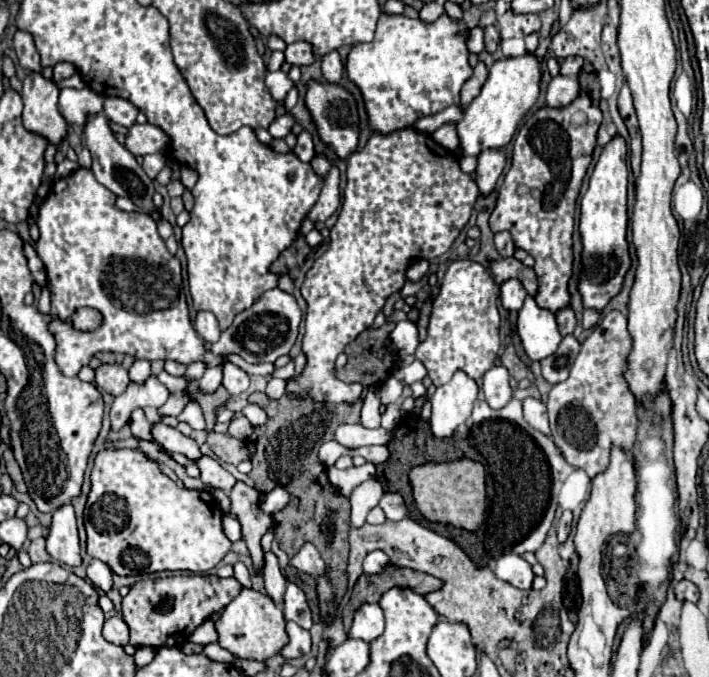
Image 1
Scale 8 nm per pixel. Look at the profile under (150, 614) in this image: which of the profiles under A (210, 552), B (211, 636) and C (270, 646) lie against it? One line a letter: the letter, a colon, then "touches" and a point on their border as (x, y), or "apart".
A: touches (202, 572)
B: touches (197, 627)
C: touches (231, 601)

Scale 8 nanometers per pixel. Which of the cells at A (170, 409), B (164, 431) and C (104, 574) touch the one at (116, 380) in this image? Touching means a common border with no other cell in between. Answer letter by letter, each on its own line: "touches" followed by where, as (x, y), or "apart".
A: apart
B: apart
C: apart

